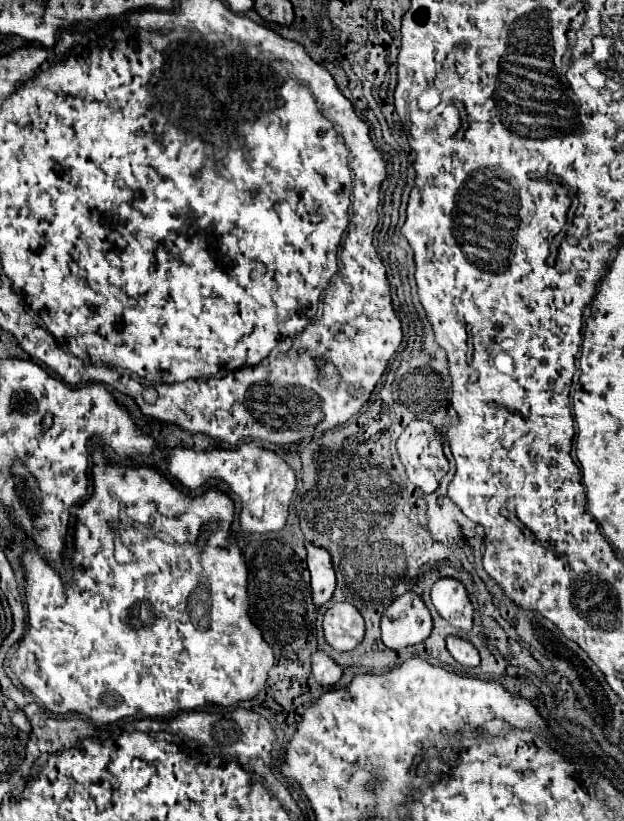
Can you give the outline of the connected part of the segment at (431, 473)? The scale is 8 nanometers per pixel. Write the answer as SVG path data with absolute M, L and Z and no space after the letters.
M414 420L406 426L406 430L400 434L398 442L396 442L396 450L400 456L402 466L406 468L406 476L408 480L420 488L424 494L432 494L436 492L442 476L448 472L448 460L442 452L442 442L440 442L440 432L432 426L426 424L422 420Z

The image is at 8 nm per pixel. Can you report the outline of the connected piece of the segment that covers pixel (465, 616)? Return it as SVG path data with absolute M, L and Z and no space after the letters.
M442 578L432 586L432 604L438 614L456 630L472 630L472 604L464 586L454 578Z

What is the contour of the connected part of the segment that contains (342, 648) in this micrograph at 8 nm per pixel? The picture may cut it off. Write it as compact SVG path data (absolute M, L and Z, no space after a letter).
M334 604L324 616L326 642L338 652L350 652L364 640L366 628L360 612L352 604Z

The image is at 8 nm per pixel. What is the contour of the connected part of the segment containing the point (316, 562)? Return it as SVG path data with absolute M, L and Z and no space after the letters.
M306 542L306 550L308 550L308 570L312 574L312 600L316 608L320 608L332 600L336 578L330 554L326 550L312 546L310 542Z

